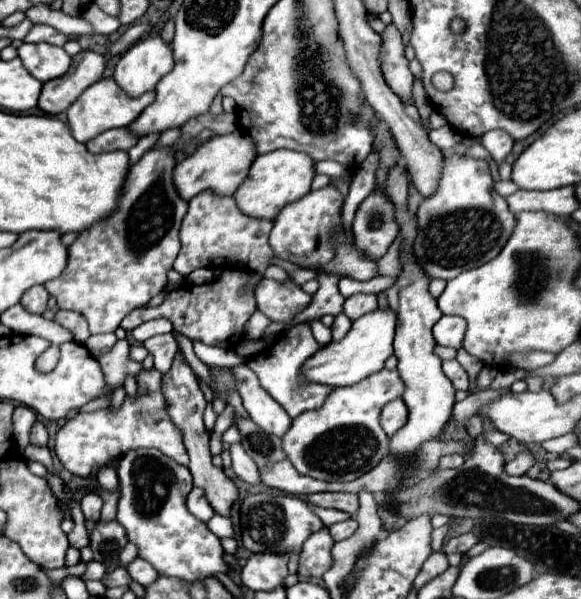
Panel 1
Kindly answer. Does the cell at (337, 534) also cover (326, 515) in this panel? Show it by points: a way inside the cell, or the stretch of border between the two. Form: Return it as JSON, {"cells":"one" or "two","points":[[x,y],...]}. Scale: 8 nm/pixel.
{"cells":"two","points":[[329,527],[332,527],[334,524],[337,524],[338,522],[349,520],[353,517]]}

